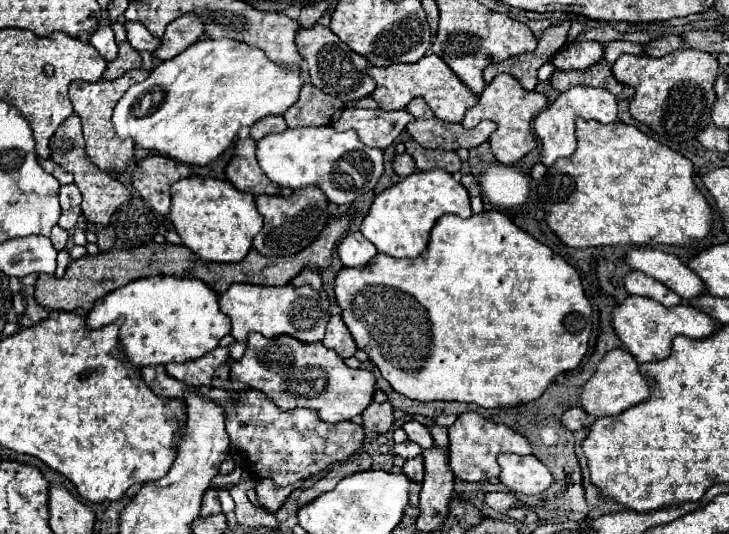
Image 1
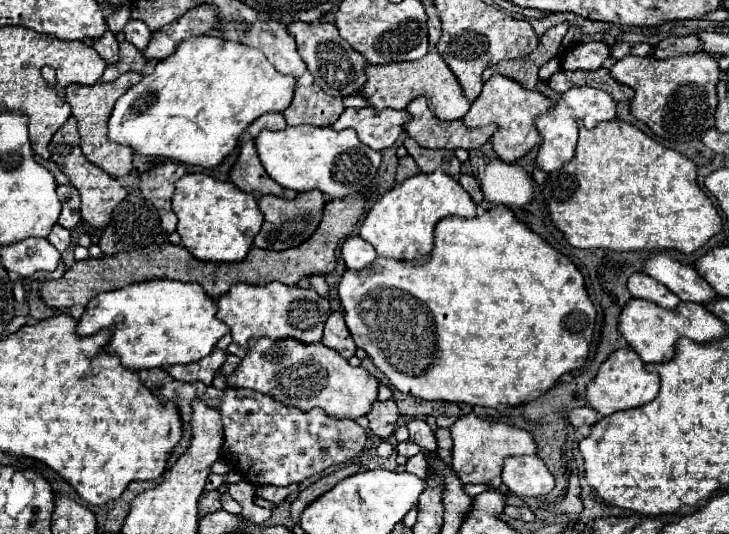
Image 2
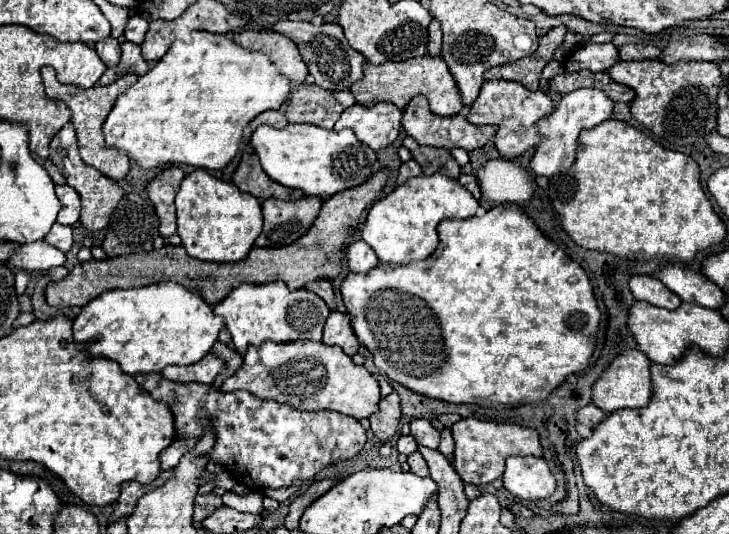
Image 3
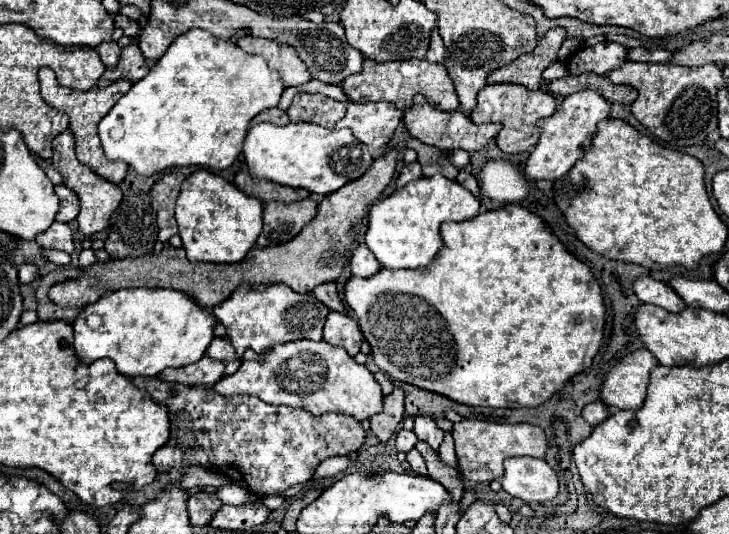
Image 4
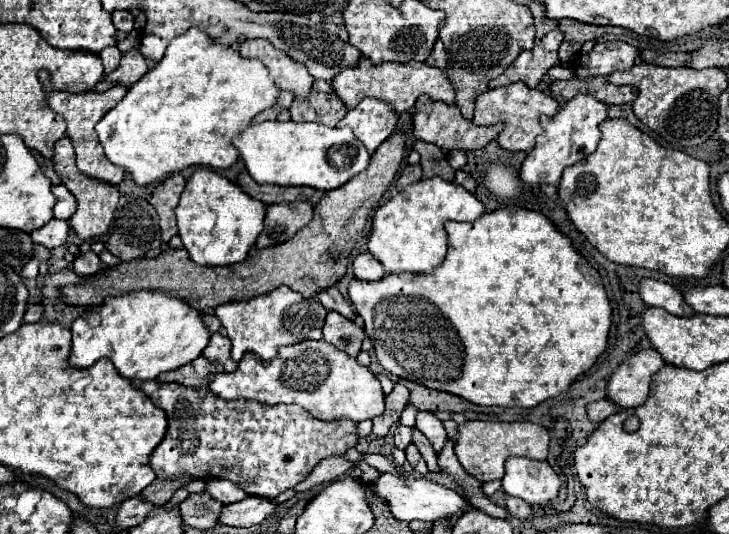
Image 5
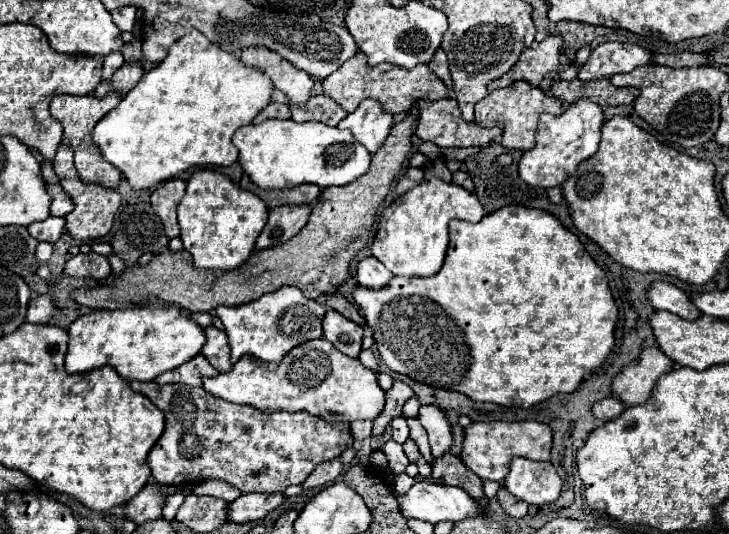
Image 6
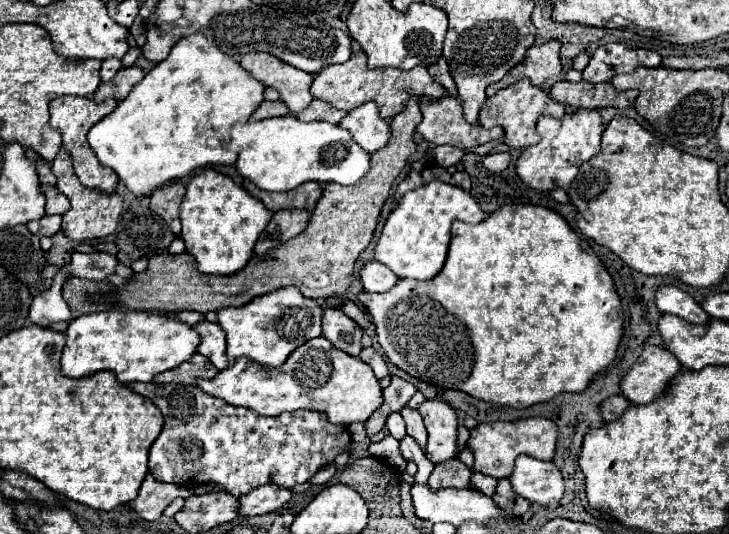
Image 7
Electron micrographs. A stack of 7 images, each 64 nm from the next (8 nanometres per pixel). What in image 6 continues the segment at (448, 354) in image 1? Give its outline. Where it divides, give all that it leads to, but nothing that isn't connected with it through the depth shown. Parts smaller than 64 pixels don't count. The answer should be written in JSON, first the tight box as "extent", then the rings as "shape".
{"extent":[354,204,618,408],"shape":[[[508,204],[492,214],[486,214],[480,222],[462,222],[452,220],[450,222],[450,248],[444,260],[444,266],[440,272],[432,278],[404,278],[394,276],[392,284],[384,290],[368,290],[368,288],[356,288],[354,290],[354,302],[362,308],[366,322],[370,328],[374,328],[374,342],[380,352],[382,362],[398,372],[406,374],[412,380],[420,380],[424,384],[432,384],[434,388],[448,388],[462,392],[470,396],[476,402],[494,402],[500,406],[516,406],[516,408],[530,408],[538,402],[544,402],[552,398],[558,392],[574,392],[586,374],[600,368],[608,354],[614,350],[616,338],[616,322],[618,322],[618,306],[614,302],[612,290],[608,286],[608,278],[604,270],[592,260],[592,256],[586,252],[584,244],[564,228],[564,224],[550,212],[540,208],[526,208],[518,204]]]}

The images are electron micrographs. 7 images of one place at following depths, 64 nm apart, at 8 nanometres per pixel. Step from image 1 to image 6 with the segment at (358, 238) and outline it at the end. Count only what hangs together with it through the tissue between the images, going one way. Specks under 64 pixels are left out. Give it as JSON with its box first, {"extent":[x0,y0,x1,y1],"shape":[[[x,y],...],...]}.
{"extent":[356,256,394,290],"shape":[[[368,256],[368,258],[360,260],[356,276],[358,276],[360,286],[370,288],[370,290],[386,288],[386,286],[390,284],[390,280],[394,278],[394,274],[388,272],[388,270],[384,268],[384,264],[380,264],[374,256]]]}

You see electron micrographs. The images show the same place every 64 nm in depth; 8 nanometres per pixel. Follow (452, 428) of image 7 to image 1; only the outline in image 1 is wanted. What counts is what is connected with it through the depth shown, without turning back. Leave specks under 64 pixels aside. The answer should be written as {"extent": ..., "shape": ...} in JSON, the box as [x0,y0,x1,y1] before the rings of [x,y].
{"extent":[402,420,434,448],"shape":[[[410,420],[402,428],[408,434],[408,440],[420,444],[420,448],[432,448],[434,446],[434,440],[432,440],[430,430],[424,424],[420,424],[418,420]]]}

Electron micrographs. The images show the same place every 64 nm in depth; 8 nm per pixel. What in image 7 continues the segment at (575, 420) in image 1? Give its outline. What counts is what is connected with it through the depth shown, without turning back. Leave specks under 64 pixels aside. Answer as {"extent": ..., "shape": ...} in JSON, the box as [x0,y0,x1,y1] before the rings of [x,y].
{"extent":[602,396,632,422],"shape":[[[610,396],[604,404],[602,404],[602,418],[606,420],[606,422],[614,422],[614,420],[618,420],[622,414],[624,414],[624,410],[628,410],[632,404],[630,404],[630,400],[628,398],[624,398],[624,396]]]}

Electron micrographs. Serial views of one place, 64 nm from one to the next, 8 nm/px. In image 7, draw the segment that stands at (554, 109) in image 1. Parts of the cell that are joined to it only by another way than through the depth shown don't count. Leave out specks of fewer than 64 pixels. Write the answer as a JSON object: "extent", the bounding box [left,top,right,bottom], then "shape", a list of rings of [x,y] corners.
{"extent":[516,110,602,192],"shape":[[[576,110],[566,114],[562,120],[542,116],[538,120],[538,132],[542,140],[522,150],[520,158],[516,160],[516,174],[530,188],[550,192],[554,188],[568,188],[580,166],[600,150],[602,120],[598,110]]]}

